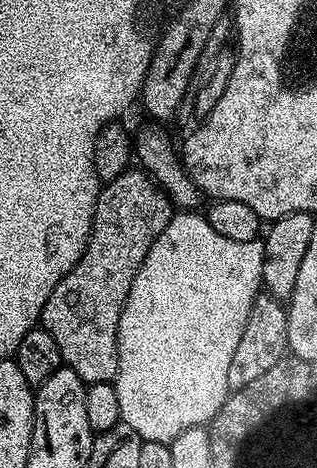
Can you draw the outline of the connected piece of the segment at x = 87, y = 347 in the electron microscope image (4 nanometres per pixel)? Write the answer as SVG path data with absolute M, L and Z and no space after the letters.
M130 169L114 181L103 184L96 196L96 208L92 214L92 232L84 251L79 252L80 259L71 264L67 273L54 285L50 297L40 314L39 326L54 337L58 344L58 353L63 366L74 369L78 377L82 377L85 385L93 383L112 383L118 369L118 321L122 317L122 309L126 305L126 297L130 293L130 285L134 285L134 277L158 233L166 229L172 220L174 205L168 200L168 194L148 176L143 169Z

